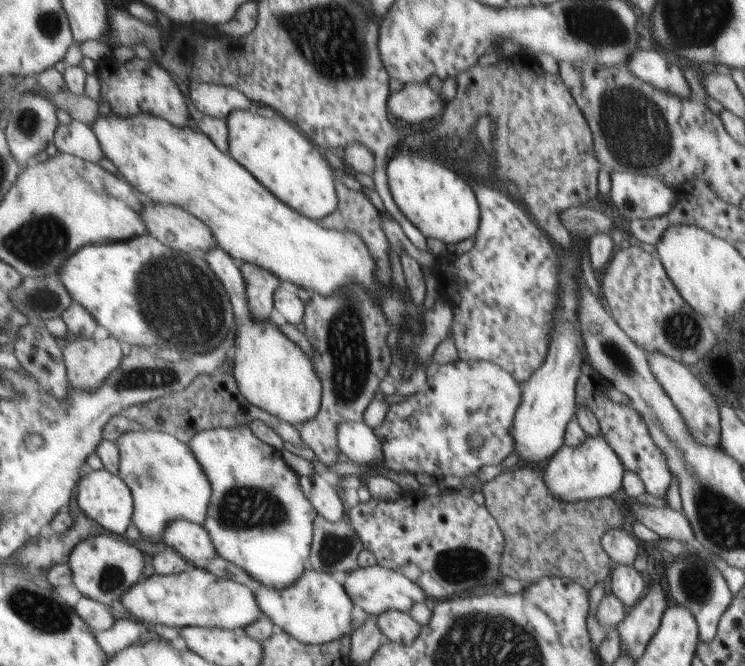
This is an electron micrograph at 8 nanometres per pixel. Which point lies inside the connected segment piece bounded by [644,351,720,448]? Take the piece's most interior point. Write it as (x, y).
(694, 403)

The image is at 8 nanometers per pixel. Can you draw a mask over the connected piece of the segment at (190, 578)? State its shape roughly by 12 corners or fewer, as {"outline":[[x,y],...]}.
{"outline":[[200,565],[146,577],[120,606],[155,625],[243,629],[252,588]]}

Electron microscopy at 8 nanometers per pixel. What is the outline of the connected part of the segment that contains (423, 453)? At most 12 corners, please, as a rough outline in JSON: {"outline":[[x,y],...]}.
{"outline":[[429,362],[372,429],[379,466],[435,479],[514,450],[520,384]]}

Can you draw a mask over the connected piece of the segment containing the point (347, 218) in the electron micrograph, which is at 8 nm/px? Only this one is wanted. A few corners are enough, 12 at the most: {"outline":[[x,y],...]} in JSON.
{"outline":[[336,182],[338,199],[319,223],[356,233],[374,260],[376,280],[389,285],[387,239],[365,195]]}

